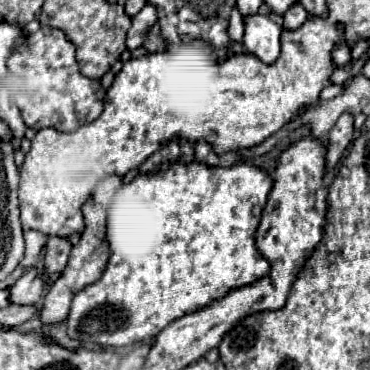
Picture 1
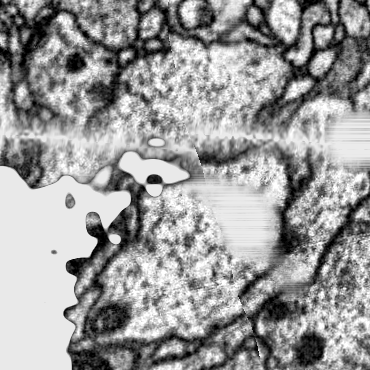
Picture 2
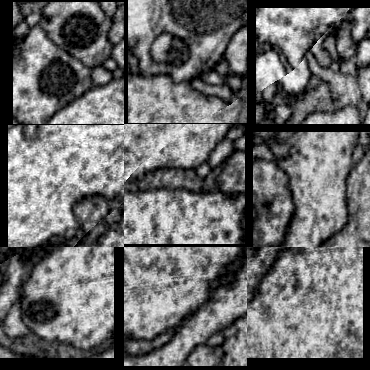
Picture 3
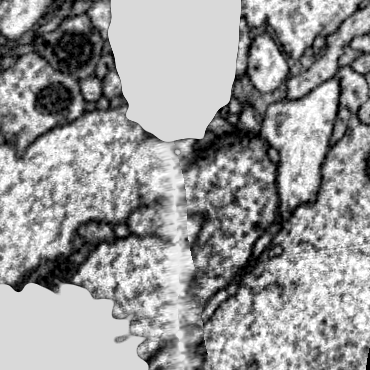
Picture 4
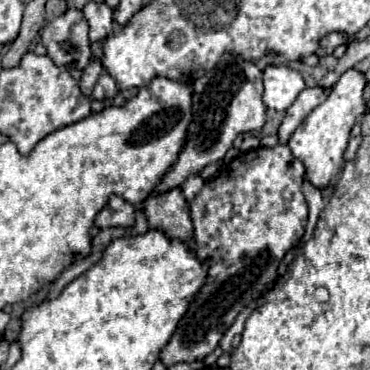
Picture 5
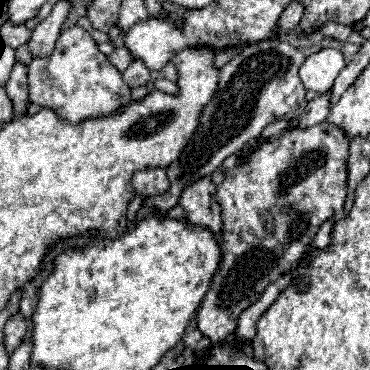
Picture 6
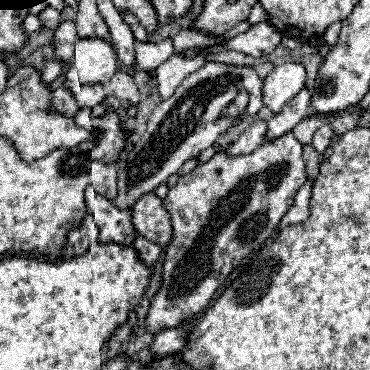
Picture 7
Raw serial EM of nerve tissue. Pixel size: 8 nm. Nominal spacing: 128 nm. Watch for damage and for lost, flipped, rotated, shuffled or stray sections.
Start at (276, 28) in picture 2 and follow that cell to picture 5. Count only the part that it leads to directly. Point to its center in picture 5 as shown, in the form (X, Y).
(282, 85)

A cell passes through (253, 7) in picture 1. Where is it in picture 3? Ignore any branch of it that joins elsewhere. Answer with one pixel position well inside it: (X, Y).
(237, 56)

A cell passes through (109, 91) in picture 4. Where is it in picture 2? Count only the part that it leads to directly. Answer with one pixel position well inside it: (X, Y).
(151, 23)

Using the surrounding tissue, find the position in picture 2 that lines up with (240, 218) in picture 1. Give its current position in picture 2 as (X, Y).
(270, 190)

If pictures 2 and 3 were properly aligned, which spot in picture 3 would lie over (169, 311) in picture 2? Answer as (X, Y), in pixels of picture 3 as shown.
(129, 306)

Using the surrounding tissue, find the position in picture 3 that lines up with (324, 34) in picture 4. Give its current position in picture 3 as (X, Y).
(353, 48)

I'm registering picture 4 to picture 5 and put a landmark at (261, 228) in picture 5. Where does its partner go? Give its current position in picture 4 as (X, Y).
(239, 211)

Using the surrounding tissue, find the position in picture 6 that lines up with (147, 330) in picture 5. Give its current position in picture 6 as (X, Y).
(177, 304)

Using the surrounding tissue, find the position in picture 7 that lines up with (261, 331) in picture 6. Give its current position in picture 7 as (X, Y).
(203, 341)

